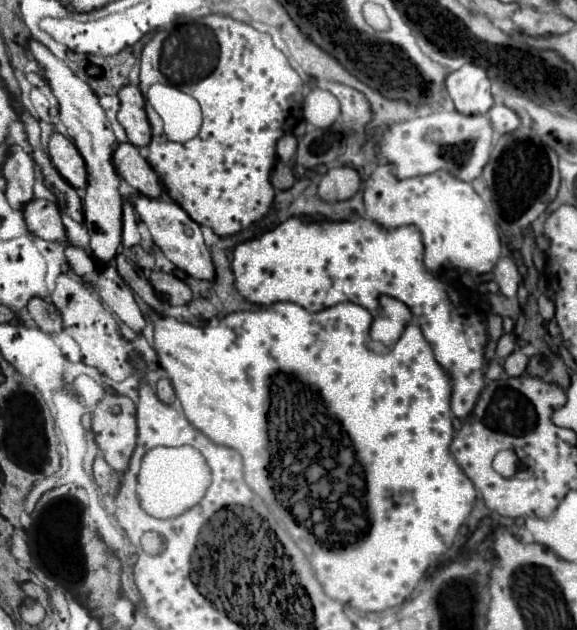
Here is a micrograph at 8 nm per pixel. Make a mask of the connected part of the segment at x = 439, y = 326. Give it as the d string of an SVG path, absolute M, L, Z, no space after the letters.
M288 218L274 230L262 234L260 238L248 240L234 248L232 270L236 278L238 292L254 304L272 304L278 300L290 300L308 312L320 312L340 302L354 302L364 306L372 314L378 310L378 298L388 294L404 302L412 314L414 322L422 328L424 338L434 350L436 362L448 372L452 380L450 406L456 418L464 418L478 400L484 388L484 346L488 342L486 322L482 314L472 310L468 302L468 292L464 288L452 288L438 280L432 272L422 268L422 234L414 226L402 226L386 230L370 220L346 220L346 222L304 222L302 218Z

